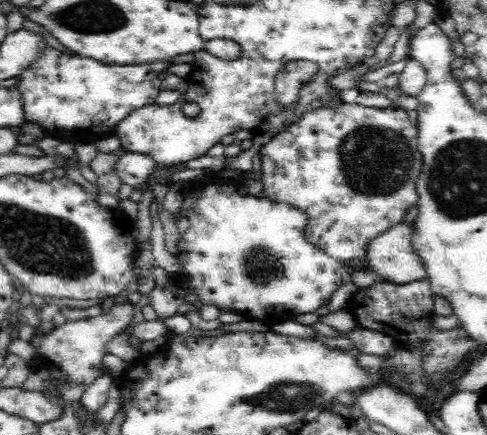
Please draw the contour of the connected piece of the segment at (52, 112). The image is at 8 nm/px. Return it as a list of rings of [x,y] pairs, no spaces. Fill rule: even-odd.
[[[48,50],[44,58],[37,58],[19,74],[21,81],[18,87],[22,95],[22,104],[27,122],[36,123],[52,137],[61,141],[73,143],[97,143],[100,139],[116,134],[118,124],[130,116],[135,109],[143,105],[156,105],[160,90],[152,87],[150,80],[156,78],[160,72],[166,70],[170,64],[188,63],[195,61],[195,53],[188,52],[182,56],[172,57],[168,61],[155,61],[152,64],[136,65],[108,65],[90,57],[78,56],[76,53],[68,55],[56,50]]]

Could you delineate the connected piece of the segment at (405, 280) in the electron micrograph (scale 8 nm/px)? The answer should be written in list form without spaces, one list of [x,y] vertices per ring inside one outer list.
[[[402,221],[398,227],[392,228],[369,247],[369,266],[372,272],[377,272],[386,279],[388,283],[397,285],[410,284],[412,281],[429,281],[427,271],[423,267],[422,258],[418,251],[412,247],[412,236],[414,236],[413,222]]]

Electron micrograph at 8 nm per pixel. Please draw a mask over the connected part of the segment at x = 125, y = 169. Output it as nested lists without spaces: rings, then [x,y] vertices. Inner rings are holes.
[[[126,152],[120,160],[115,162],[114,170],[124,184],[135,188],[157,169],[156,165],[157,162],[150,155]]]

